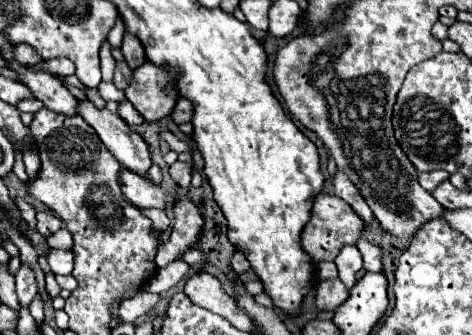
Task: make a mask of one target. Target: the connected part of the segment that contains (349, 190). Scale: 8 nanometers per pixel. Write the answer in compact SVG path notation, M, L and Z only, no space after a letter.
M336 170L336 174L334 174L334 194L340 196L342 200L346 200L348 204L352 204L352 208L364 218L364 222L366 222L368 226L372 224L374 216L372 216L370 206L368 206L366 200L360 196L358 188L356 188L356 186L348 180L348 176L346 176L344 172L340 172L340 170Z

